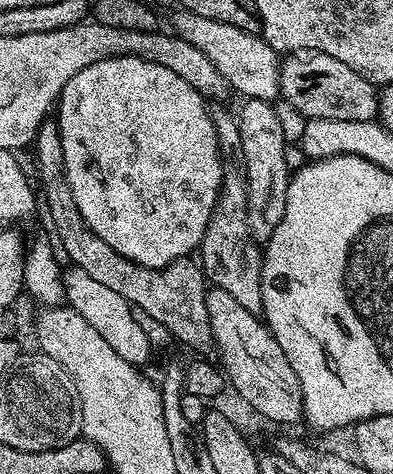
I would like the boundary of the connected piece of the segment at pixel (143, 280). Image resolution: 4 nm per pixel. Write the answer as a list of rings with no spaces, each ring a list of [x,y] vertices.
[[[56,122],[42,123],[31,147],[32,150],[37,150],[37,175],[41,178],[39,195],[42,200],[45,198],[43,210],[51,213],[48,226],[55,233],[59,233],[59,245],[65,251],[65,259],[72,266],[83,269],[92,280],[99,281],[105,288],[119,293],[132,308],[138,307],[143,309],[143,313],[155,317],[155,321],[162,323],[163,329],[167,329],[174,340],[178,339],[183,346],[197,351],[193,353],[201,357],[208,356],[208,351],[212,352],[215,344],[211,333],[211,317],[207,317],[207,280],[200,262],[186,257],[176,259],[166,267],[141,267],[135,261],[115,253],[111,245],[95,237],[95,233],[85,224],[75,205],[71,185],[65,179],[63,145]]]

